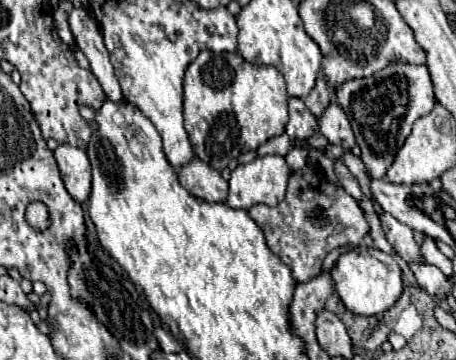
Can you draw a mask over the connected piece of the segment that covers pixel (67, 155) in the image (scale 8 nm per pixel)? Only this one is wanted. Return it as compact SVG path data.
M61 144L55 150L55 160L71 198L79 204L87 202L91 194L91 164L87 154L75 146Z

